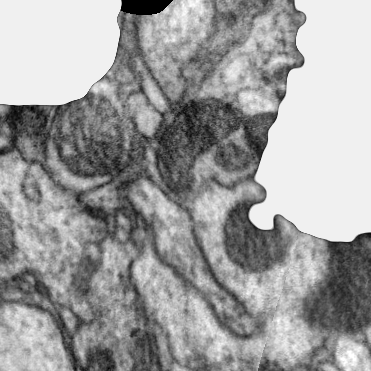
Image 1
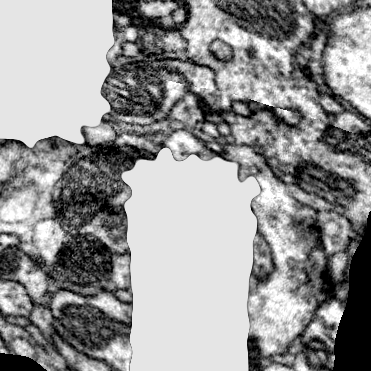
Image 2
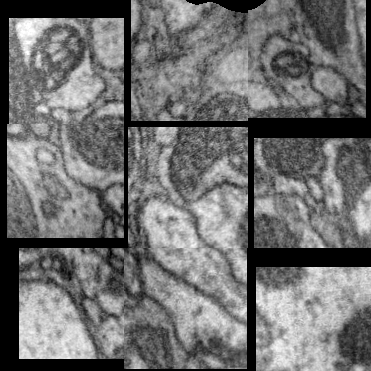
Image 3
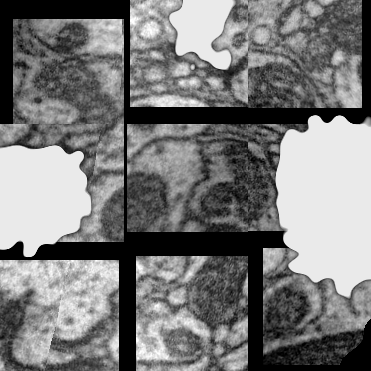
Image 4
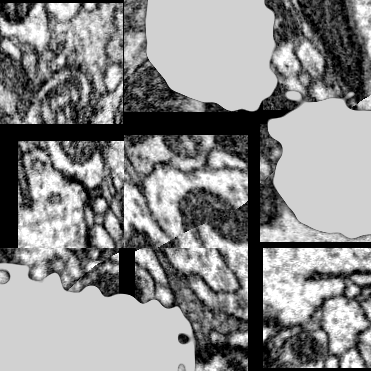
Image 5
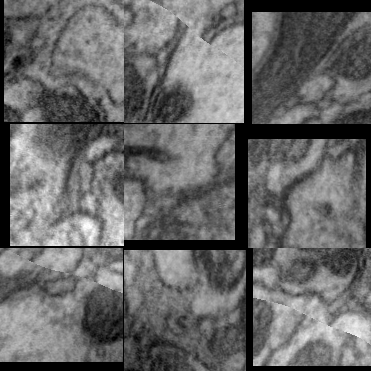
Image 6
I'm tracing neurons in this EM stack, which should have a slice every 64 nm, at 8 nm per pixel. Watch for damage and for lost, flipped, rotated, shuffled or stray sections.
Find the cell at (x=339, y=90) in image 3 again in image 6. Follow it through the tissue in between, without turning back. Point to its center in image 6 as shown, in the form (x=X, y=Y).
(x=316, y=89)

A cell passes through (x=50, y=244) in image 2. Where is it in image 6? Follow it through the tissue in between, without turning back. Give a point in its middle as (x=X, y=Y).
(x=21, y=95)

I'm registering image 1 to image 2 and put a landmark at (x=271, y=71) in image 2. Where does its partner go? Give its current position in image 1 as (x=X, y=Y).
(x=48, y=253)

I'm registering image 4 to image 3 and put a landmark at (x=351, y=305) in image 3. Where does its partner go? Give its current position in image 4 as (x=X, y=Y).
(x=48, y=319)

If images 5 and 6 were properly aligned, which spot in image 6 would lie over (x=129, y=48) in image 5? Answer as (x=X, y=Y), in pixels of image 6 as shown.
(x=98, y=78)

